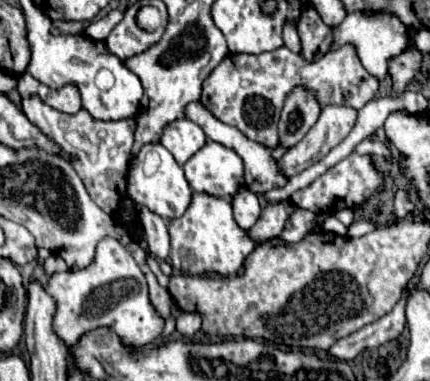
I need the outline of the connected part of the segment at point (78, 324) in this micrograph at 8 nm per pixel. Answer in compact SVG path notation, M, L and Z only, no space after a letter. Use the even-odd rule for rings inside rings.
M103 238L97 244L95 258L87 268L79 272L67 270L53 274L47 284L47 292L51 292L57 302L53 330L67 344L67 348L73 348L81 334L99 326L111 328L127 346L137 348L157 340L165 326L165 320L155 312L149 300L143 272L133 256L115 238Z

